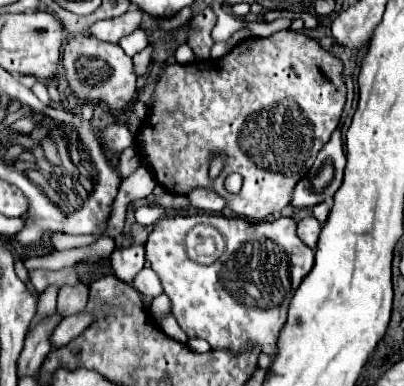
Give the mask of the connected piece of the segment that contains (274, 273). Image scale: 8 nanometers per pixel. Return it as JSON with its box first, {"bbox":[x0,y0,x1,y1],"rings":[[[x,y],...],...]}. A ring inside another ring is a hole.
{"bbox":[145,215,315,355],"rings":[[[165,215],[155,223],[155,229],[147,237],[145,257],[159,275],[163,293],[171,299],[171,313],[191,339],[201,337],[211,349],[231,349],[235,353],[259,343],[263,353],[275,355],[277,337],[287,321],[293,293],[311,271],[315,259],[313,249],[297,237],[295,229],[297,223],[289,217],[277,221],[249,221],[217,215]],[[203,221],[219,229],[227,243],[225,253],[207,267],[191,261],[185,251],[187,231]]]}

